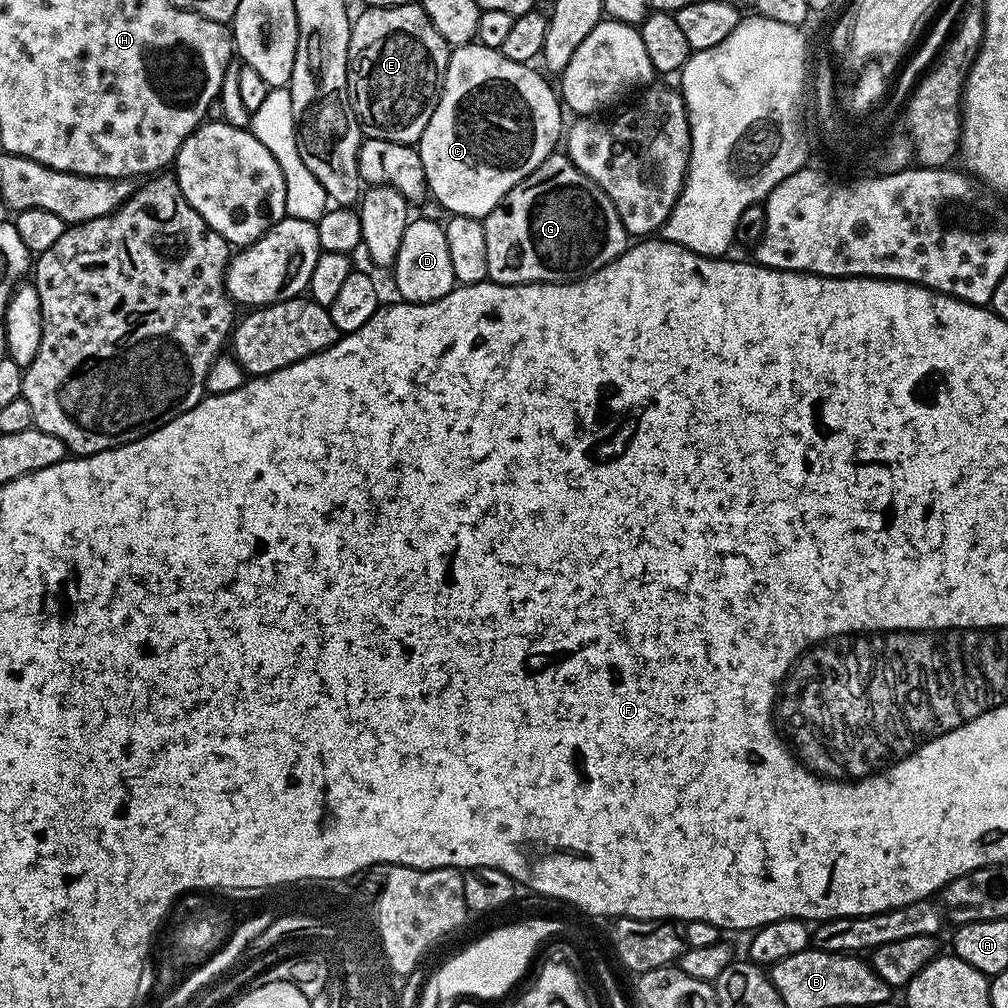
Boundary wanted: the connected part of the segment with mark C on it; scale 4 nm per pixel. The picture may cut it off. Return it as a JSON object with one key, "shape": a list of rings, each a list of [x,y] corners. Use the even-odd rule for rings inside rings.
{"shape":[[[479,42],[461,44],[449,51],[446,74],[444,75],[443,84],[440,85],[440,97],[436,103],[436,109],[434,114],[430,114],[430,122],[426,122],[426,130],[420,135],[418,141],[418,151],[422,158],[422,170],[426,174],[426,182],[428,183],[427,191],[445,208],[445,213],[454,216],[475,216],[477,218],[488,216],[490,210],[494,210],[494,206],[498,206],[498,202],[502,202],[502,198],[506,193],[514,190],[514,186],[518,186],[518,182],[522,182],[530,173],[538,170],[538,166],[542,166],[542,162],[546,157],[557,151],[559,144],[556,143],[559,140],[561,143],[562,129],[566,124],[566,119],[564,120],[565,113],[562,111],[562,101],[557,89],[553,85],[551,88],[534,69],[535,67],[532,64],[510,62],[510,58],[506,58],[500,53],[500,49],[487,48],[486,45]]]}

